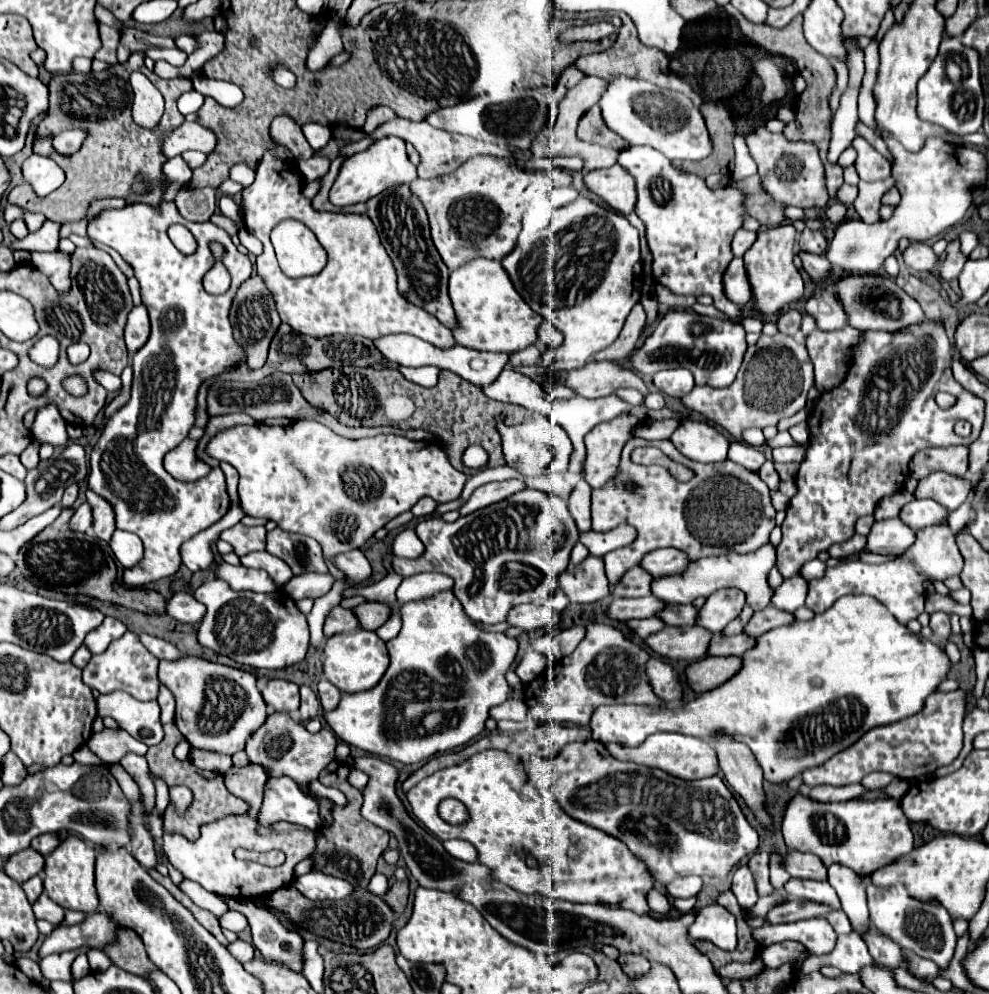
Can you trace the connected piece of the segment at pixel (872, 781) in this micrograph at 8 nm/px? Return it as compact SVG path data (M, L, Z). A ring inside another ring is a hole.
M869 773L867 777L863 777L861 785L869 791L875 791L875 789L887 787L891 781L893 781L893 775L889 775L889 773Z

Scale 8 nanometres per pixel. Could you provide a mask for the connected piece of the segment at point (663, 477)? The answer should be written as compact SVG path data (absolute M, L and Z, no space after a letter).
M631 439L625 445L621 455L621 477L625 477L625 481L635 481L641 489L627 491L619 481L605 485L603 489L593 489L593 529L609 531L623 523L637 529L637 539L633 543L603 557L611 587L619 583L627 569L637 567L647 553L661 547L683 549L691 561L695 561L723 553L751 553L769 543L769 533L775 527L775 509L771 503L771 491L761 481L759 473L743 469L733 461L715 465L695 463L681 455L669 439L649 441L649 445L659 447L667 457L683 463L695 473L691 481L679 483L661 465L635 465L631 461L631 451L639 445L643 445L641 439Z

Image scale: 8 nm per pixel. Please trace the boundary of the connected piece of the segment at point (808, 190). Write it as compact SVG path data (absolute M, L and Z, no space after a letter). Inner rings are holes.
M765 127L755 129L747 137L747 147L751 157L757 161L759 175L763 179L765 191L787 205L801 209L825 209L829 203L827 185L825 185L825 167L819 157L819 149L809 141L789 141L783 133L771 133Z

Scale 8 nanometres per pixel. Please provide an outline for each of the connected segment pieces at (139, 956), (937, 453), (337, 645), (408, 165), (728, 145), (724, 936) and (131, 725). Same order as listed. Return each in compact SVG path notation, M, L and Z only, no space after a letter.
M119 929L115 943L113 943L113 947L103 949L103 951L109 955L109 959L113 959L113 963L117 967L121 967L125 971L133 971L143 977L149 977L151 971L159 969L149 961L143 941L133 929Z
M951 445L951 447L931 447L915 453L909 463L911 477L923 479L927 473L945 471L951 475L965 477L967 475L967 453L965 445Z
M357 629L355 633L331 635L323 649L323 675L343 693L359 693L375 687L389 667L389 653L385 643L373 631Z
M385 137L375 141L367 151L355 153L343 163L329 197L331 197L331 203L337 207L353 205L379 195L387 187L393 187L399 183L411 183L415 177L417 177L417 171L405 153L405 141L399 137Z
M703 103L701 113L705 117L707 129L713 139L713 153L711 157L703 161L673 161L673 167L679 171L689 171L699 177L707 177L711 173L733 173L733 161L735 161L735 149L733 149L733 137L735 137L735 119L733 115L713 103Z
M717 903L703 907L697 913L697 917L687 933L691 939L711 941L719 949L725 949L725 951L733 951L737 947L735 917Z
M123 691L99 695L97 713L101 717L113 717L121 729L145 745L157 745L163 739L163 727L159 721L157 701L137 701Z

